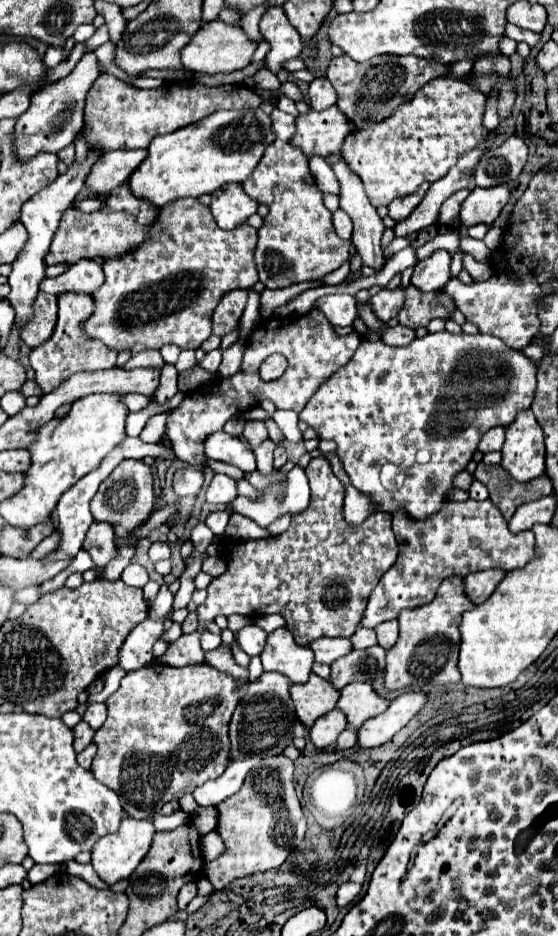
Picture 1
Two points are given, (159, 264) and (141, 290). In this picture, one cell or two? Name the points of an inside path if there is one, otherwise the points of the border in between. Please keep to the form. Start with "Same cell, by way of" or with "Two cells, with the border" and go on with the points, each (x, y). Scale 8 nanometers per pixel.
Same cell, by way of (148, 275)

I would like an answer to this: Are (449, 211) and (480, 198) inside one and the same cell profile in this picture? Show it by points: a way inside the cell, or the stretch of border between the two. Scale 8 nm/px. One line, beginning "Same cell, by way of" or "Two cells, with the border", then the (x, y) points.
Two cells, with the border (458, 220), (463, 201), (465, 201), (465, 199), (467, 199), (467, 197), (471, 194), (472, 187)

